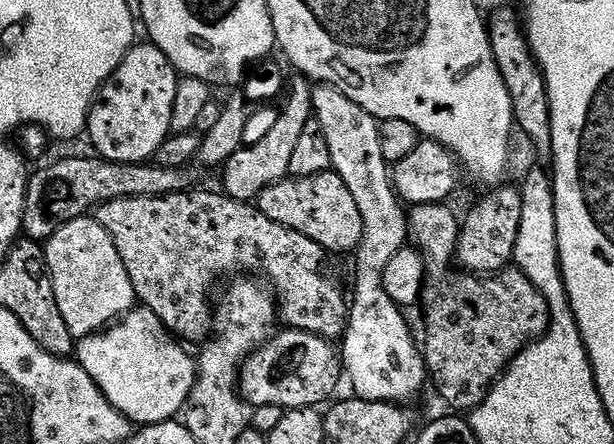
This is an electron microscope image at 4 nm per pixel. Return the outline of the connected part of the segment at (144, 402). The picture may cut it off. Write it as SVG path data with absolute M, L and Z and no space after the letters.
M134 308L104 332L80 339L75 350L76 361L89 373L91 380L95 380L109 403L133 424L137 424L140 418L145 424L176 419L184 411L189 394L193 391L193 382L197 378L194 355L191 356L183 347L168 342L162 330L161 321L157 319L155 312Z

